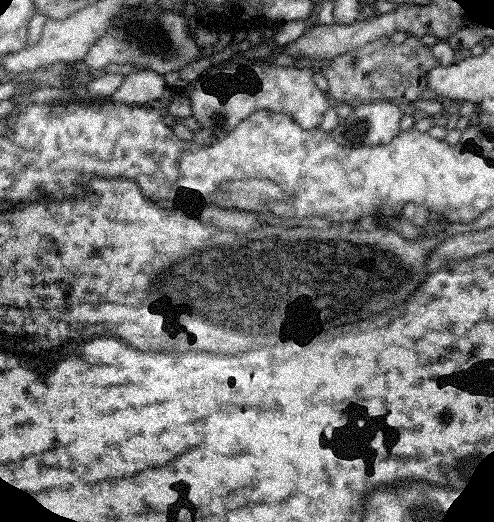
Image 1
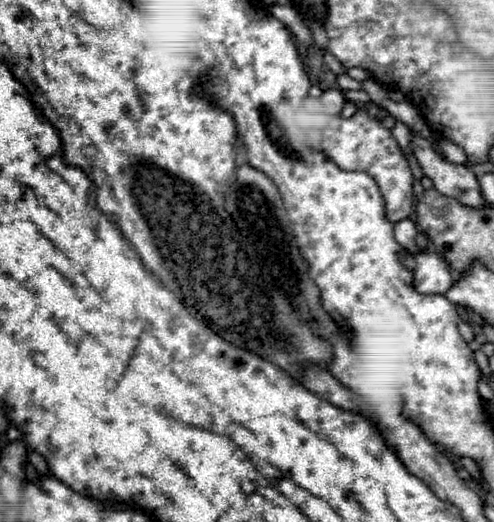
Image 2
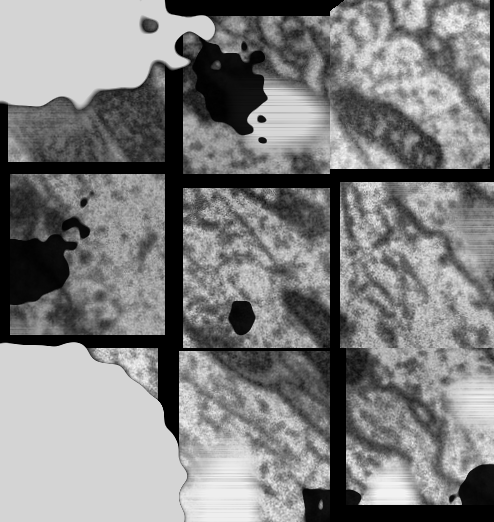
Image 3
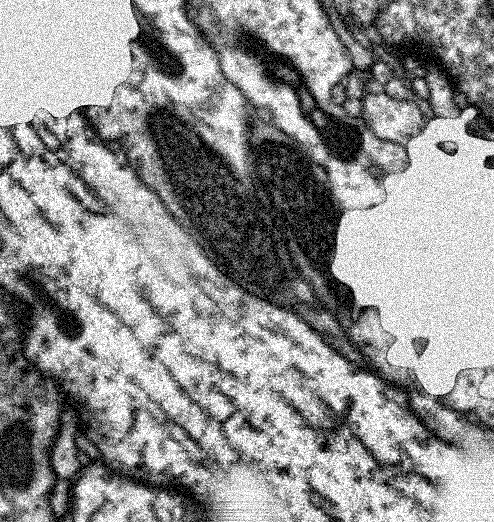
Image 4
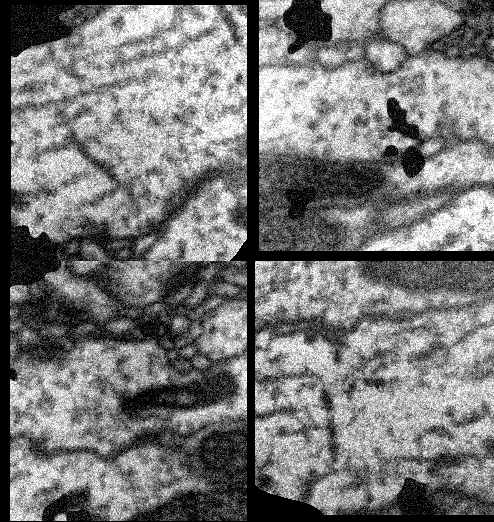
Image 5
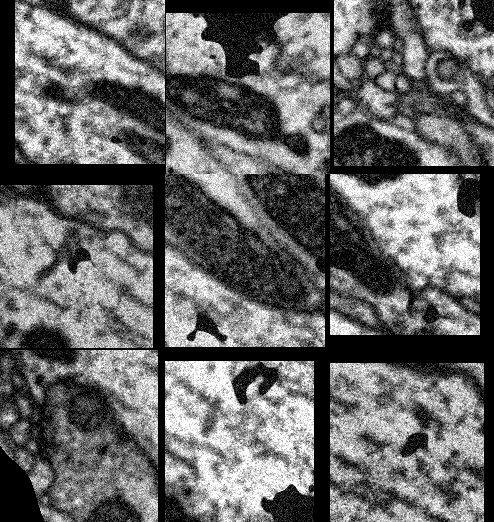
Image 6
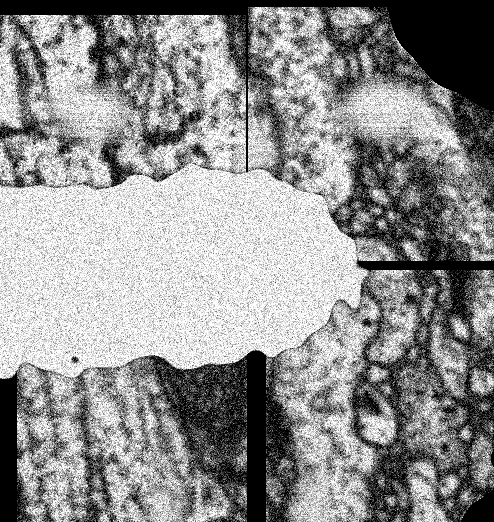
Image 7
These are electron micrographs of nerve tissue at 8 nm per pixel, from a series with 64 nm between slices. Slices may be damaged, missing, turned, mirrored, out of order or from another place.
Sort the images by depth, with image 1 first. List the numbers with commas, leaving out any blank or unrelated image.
1, 7, 2, 5, 4, 3, 6

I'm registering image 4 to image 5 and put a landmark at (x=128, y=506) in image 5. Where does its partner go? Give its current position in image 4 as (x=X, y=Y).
(x=191, y=114)

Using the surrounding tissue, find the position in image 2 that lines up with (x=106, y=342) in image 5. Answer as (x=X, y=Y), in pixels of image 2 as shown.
(x=288, y=45)

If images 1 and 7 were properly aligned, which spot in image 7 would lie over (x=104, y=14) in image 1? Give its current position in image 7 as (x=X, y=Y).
(x=442, y=136)

